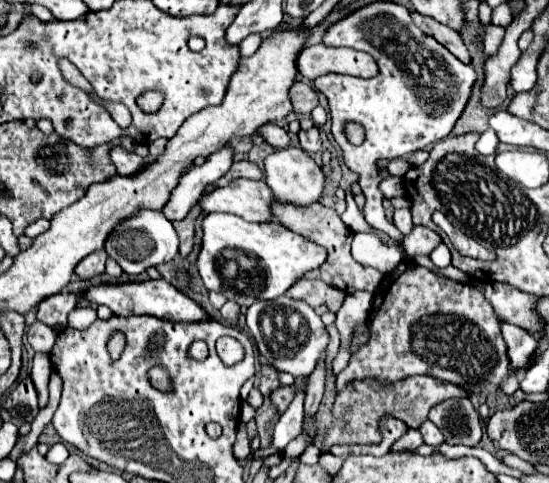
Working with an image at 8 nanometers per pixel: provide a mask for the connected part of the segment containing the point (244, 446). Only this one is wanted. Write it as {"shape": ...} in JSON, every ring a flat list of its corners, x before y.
{"shape":[[240,422,238,424,238,438,236,438,236,444,234,444,234,456,238,460,246,460,250,454,252,454,252,450,250,450,250,438,246,434,244,422]]}

